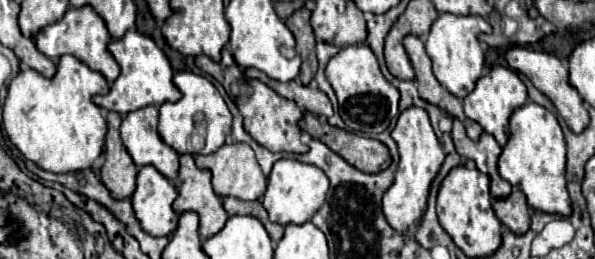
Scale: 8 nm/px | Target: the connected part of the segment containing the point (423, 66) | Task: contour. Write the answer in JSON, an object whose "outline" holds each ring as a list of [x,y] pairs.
{"outline":[[[405,37],[403,45],[405,45],[405,49],[409,53],[409,59],[413,63],[413,69],[415,69],[415,79],[419,83],[419,97],[423,101],[443,109],[451,119],[459,119],[467,127],[467,135],[473,141],[477,141],[479,135],[483,133],[481,125],[471,121],[471,119],[467,119],[465,113],[463,113],[461,101],[455,95],[451,95],[447,89],[443,89],[439,85],[439,81],[433,77],[433,73],[431,73],[431,59],[427,57],[421,39],[419,37]]]}

